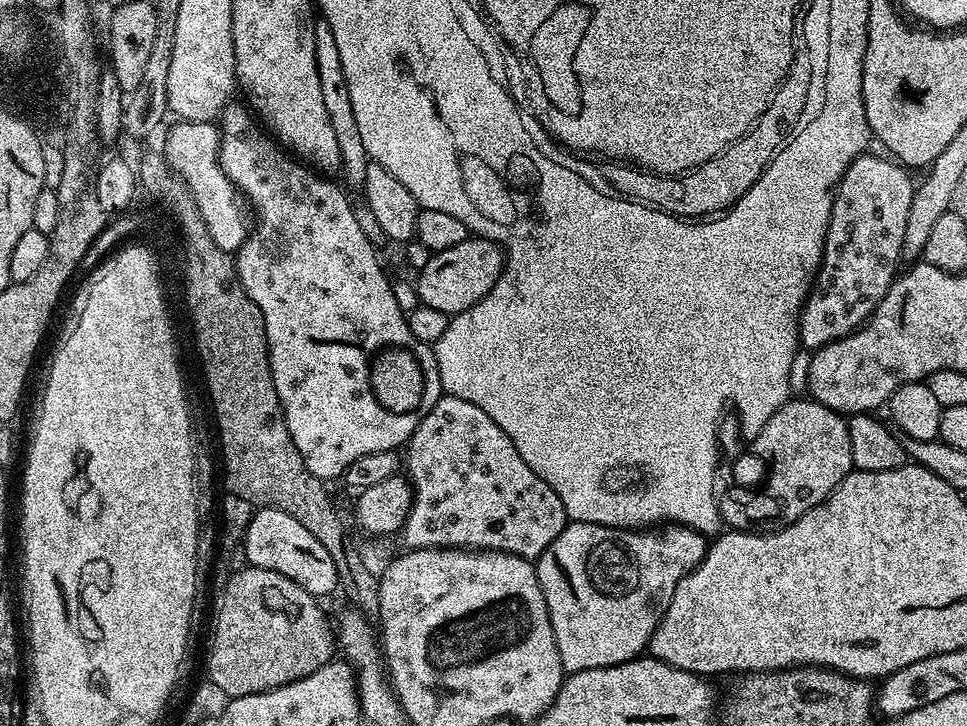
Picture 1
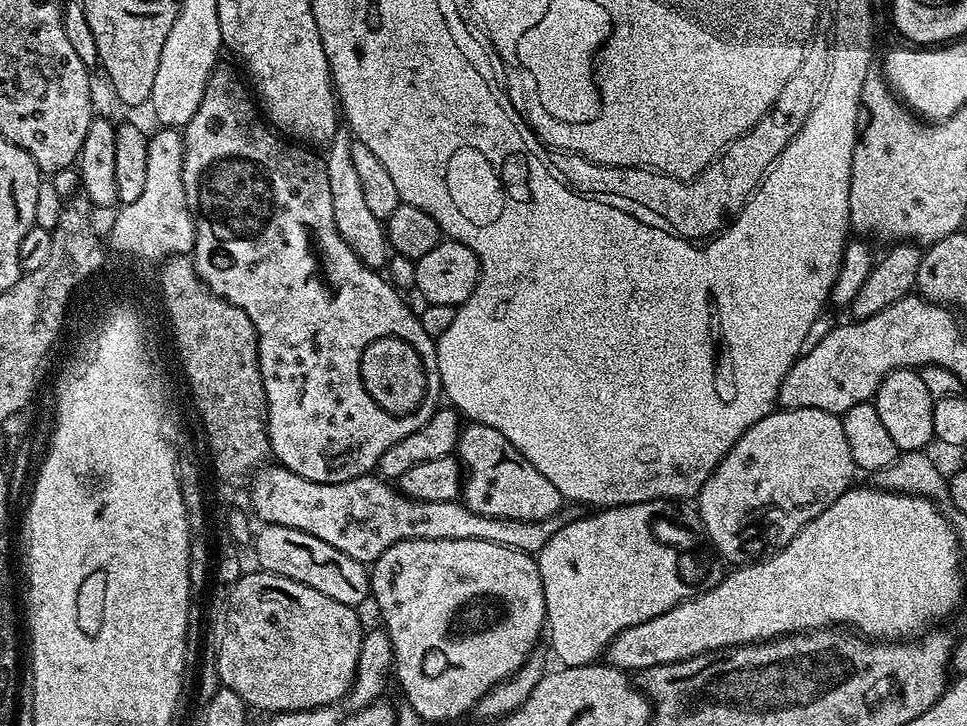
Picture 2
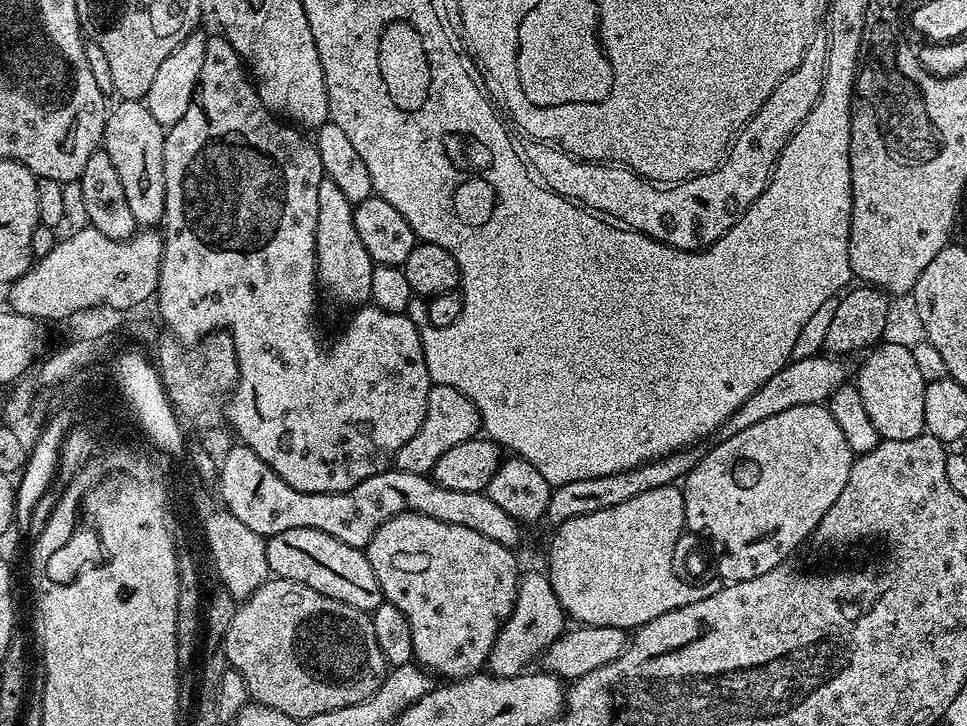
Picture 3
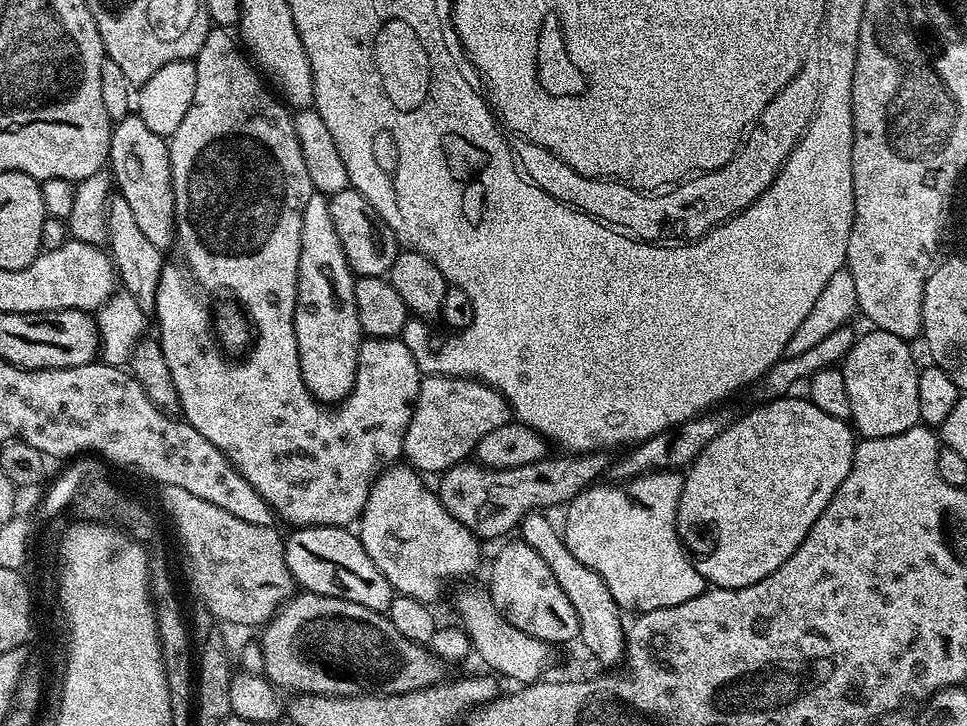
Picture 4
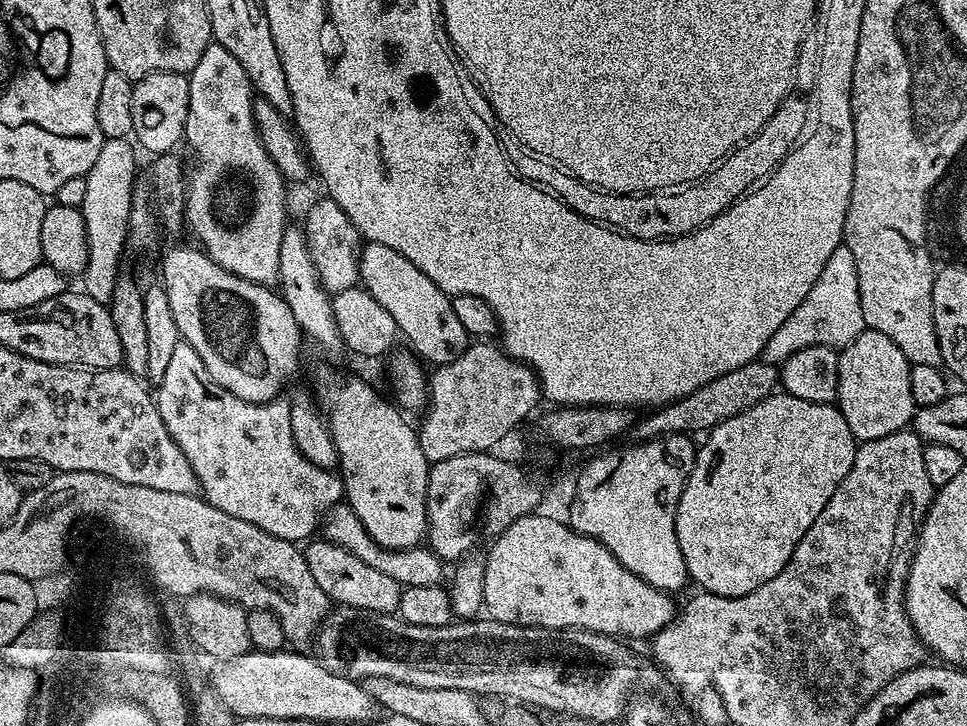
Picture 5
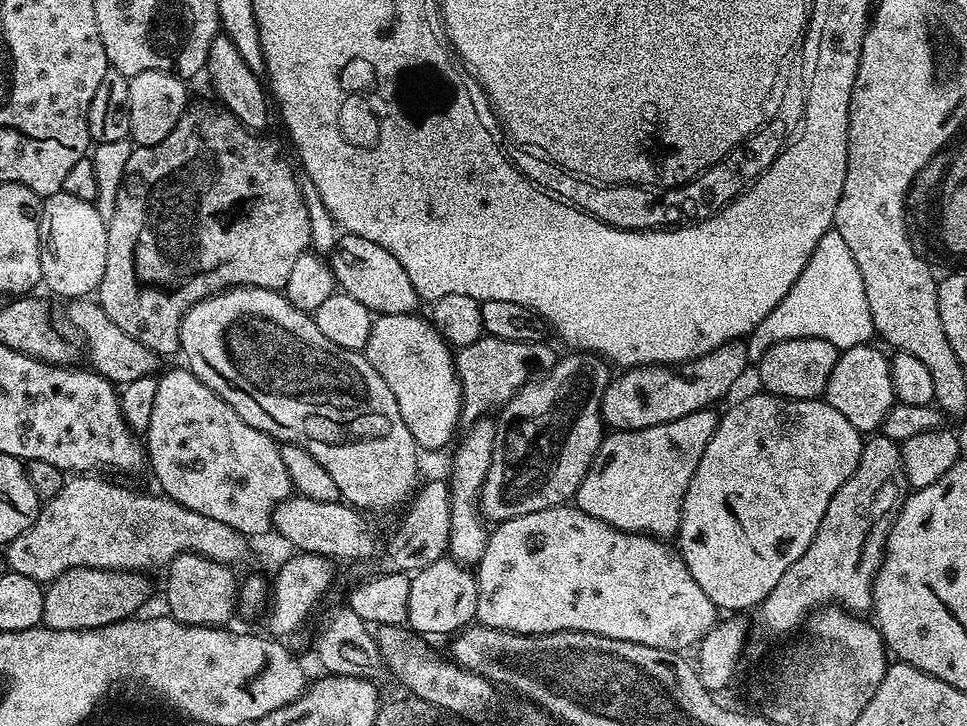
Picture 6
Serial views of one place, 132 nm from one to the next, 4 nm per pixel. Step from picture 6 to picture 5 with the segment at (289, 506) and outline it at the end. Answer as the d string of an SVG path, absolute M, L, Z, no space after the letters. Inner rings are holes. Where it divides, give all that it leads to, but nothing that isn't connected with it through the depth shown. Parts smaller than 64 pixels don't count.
M341 502L335 505L328 513L322 524L322 536L332 544L350 550L350 554L354 554L354 558L362 558L362 562L366 562L366 566L374 566L374 570L382 570L382 574L386 574L386 578L394 578L394 582L398 582L401 586L430 587L439 585L443 581L445 561L441 560L431 548L417 546L401 550L382 547L378 542L374 542L374 538L370 536L366 526L358 518L358 514L354 514L354 510L349 508L347 503Z

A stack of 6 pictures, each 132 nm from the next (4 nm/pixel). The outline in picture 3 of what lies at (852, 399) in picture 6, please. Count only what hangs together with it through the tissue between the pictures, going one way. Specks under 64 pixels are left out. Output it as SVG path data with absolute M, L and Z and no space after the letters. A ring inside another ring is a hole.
M880 342L864 357L866 358L860 364L860 373L854 377L854 383L858 394L862 394L862 402L870 413L870 422L874 422L874 430L878 430L880 439L905 440L925 435L925 380L914 362L912 349Z

